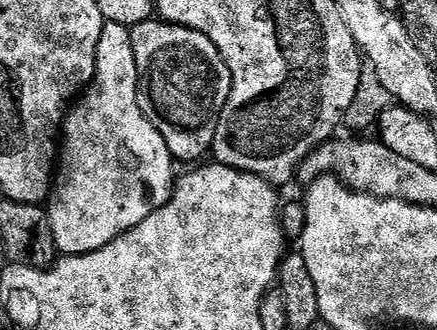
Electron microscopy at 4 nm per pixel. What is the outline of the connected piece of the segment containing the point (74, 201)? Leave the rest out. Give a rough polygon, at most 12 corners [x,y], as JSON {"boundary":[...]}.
{"boundary":[[103,22],[62,121],[55,248],[87,255],[170,200],[130,28]]}

